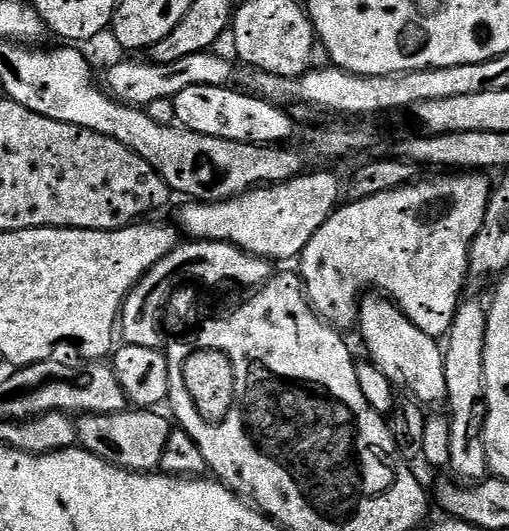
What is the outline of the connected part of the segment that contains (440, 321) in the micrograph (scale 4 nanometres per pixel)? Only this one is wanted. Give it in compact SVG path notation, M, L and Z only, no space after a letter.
M445 172L442 175L442 178L429 178L426 182L424 180L411 182L408 186L400 186L391 192L379 192L377 196L367 196L358 202L350 201L349 206L345 206L346 204L338 205L331 217L323 224L323 228L319 228L319 232L315 232L315 236L311 236L307 248L303 248L299 259L299 265L301 265L299 277L303 283L303 293L308 298L309 305L334 330L346 332L345 330L352 331L356 327L358 305L366 291L370 290L380 292L390 302L394 302L405 313L407 320L411 320L411 324L415 324L415 328L427 332L427 336L441 340L448 335L451 324L455 320L455 312L463 301L461 289L466 289L469 277L469 249L483 224L483 212L487 212L491 182L490 179L485 179L488 177L481 172Z

